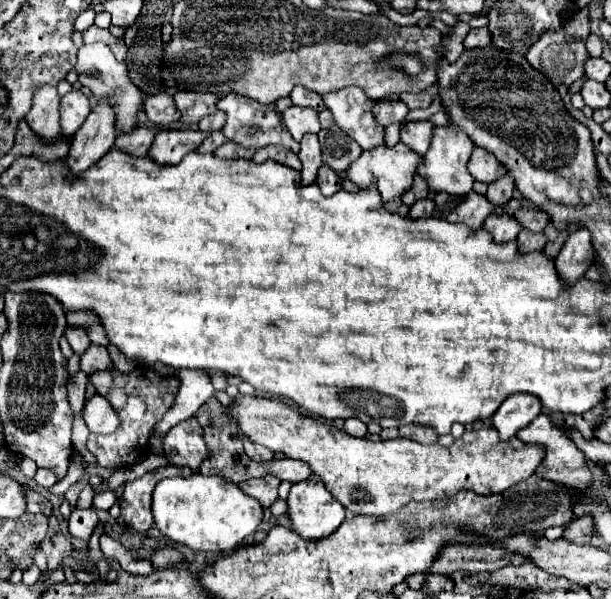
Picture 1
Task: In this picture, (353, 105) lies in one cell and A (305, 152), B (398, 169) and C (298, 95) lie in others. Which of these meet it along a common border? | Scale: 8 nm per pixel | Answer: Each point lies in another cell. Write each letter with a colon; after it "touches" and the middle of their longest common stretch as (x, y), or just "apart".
A: apart
B: touches (372, 147)
C: touches (323, 101)

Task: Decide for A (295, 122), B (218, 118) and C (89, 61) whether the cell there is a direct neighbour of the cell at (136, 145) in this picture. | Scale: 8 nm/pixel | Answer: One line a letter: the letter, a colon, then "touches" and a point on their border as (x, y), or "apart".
A: apart
B: apart
C: touches (128, 131)

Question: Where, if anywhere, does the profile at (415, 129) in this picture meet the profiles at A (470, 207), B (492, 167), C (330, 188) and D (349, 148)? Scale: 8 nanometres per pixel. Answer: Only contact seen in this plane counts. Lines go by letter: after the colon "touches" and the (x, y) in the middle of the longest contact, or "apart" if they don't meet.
A: apart
B: apart
C: apart
D: apart

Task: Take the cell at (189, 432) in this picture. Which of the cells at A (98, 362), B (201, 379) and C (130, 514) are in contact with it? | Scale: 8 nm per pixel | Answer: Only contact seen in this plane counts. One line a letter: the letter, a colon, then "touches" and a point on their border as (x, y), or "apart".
A: apart
B: touches (178, 423)
C: touches (181, 466)

